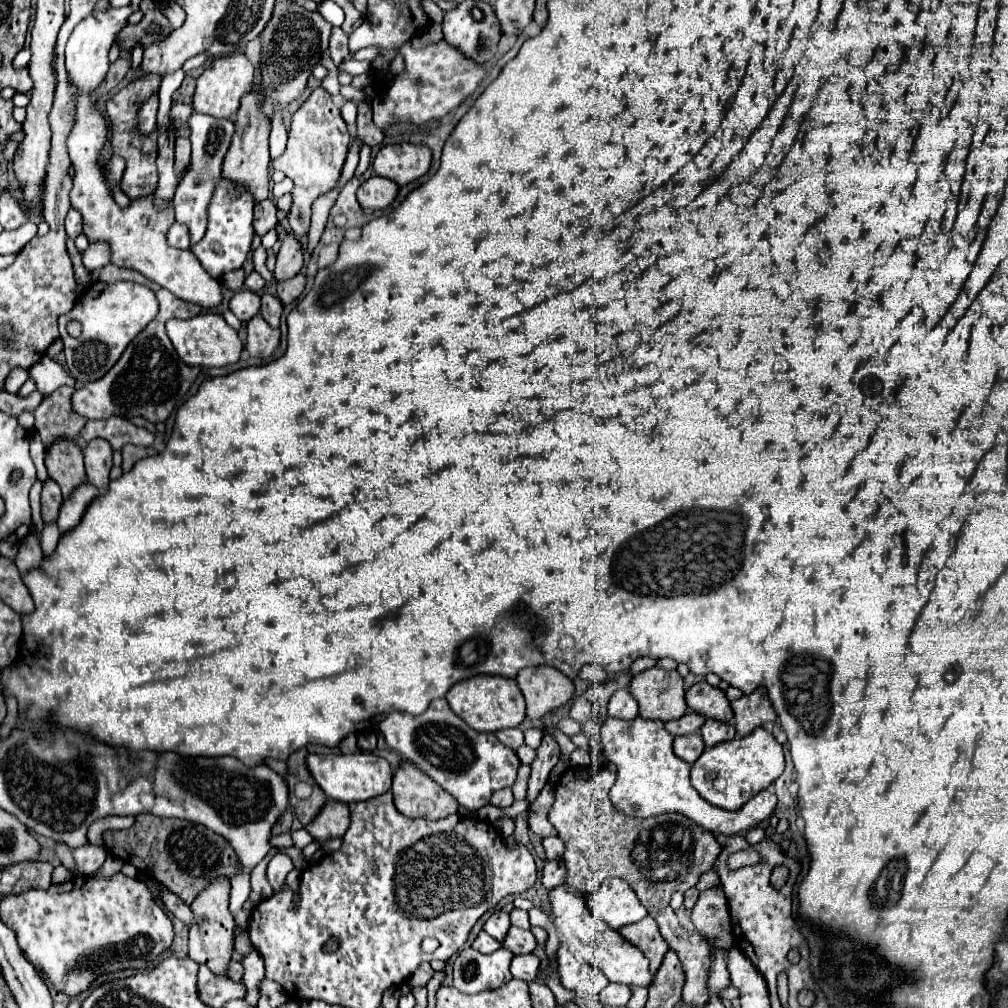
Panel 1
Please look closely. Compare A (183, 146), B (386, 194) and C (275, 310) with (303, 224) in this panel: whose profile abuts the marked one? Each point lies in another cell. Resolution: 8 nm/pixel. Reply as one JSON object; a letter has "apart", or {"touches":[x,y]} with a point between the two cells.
{"A":"apart","B":"apart","C":"apart"}

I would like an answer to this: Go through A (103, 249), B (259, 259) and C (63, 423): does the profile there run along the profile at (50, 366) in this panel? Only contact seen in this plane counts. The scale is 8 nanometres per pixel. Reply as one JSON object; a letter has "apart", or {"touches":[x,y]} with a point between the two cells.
{"A":"apart","B":"apart","C":{"touches":[59,387]}}

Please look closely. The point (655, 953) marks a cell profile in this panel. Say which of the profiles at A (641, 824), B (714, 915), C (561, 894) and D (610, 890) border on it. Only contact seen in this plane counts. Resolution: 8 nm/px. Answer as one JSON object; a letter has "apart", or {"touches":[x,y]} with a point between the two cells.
{"A":{"touches":[659,930]},"B":"apart","C":{"touches":[639,949]},"D":{"touches":[634,923]}}

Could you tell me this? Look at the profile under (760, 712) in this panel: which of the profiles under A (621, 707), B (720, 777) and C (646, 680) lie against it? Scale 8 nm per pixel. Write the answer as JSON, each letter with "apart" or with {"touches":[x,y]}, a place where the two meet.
{"A":"apart","B":{"touches":[749,733]},"C":"apart"}

